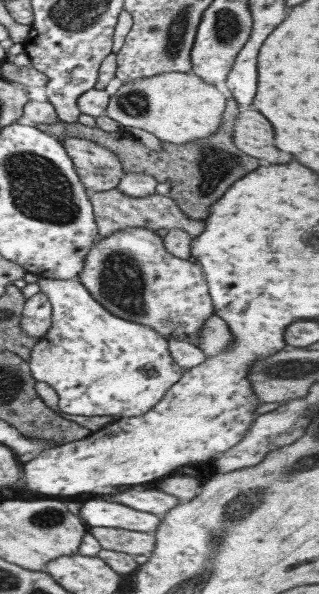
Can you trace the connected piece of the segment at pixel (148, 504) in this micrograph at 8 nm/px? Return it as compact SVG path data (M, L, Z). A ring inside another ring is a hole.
M126 489L116 495L100 495L98 499L120 503L136 511L153 514L165 514L183 502L178 500L178 497L167 495L162 491L156 491L156 489Z

